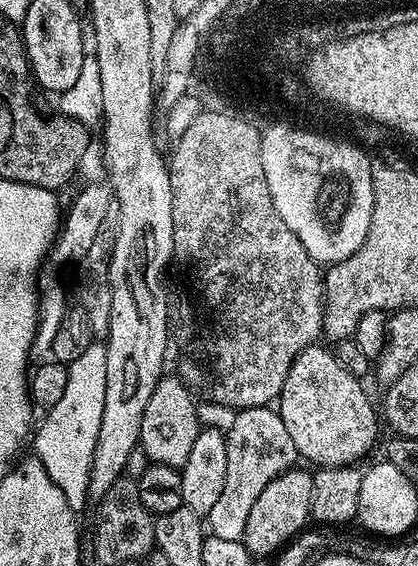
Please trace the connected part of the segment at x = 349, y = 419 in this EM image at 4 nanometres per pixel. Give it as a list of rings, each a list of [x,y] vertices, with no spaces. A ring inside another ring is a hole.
[[[312,345],[293,361],[289,375],[285,377],[285,385],[277,400],[277,410],[281,421],[285,421],[285,429],[289,437],[293,437],[296,456],[300,460],[308,459],[321,467],[349,467],[358,464],[375,447],[375,438],[379,435],[381,419],[377,409],[371,405],[367,391],[362,387],[361,379],[354,376],[347,368],[338,363],[334,350],[327,351],[320,345]]]

